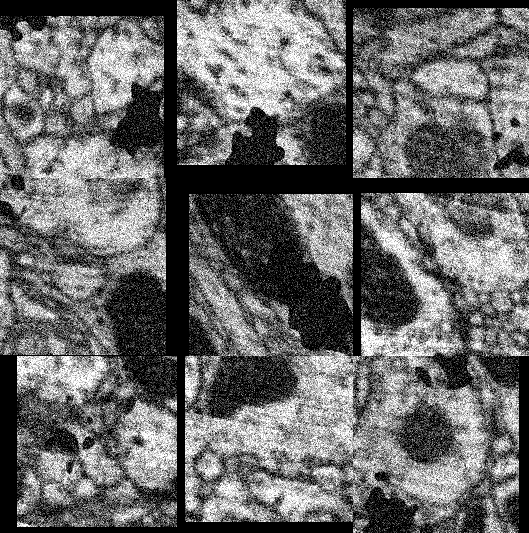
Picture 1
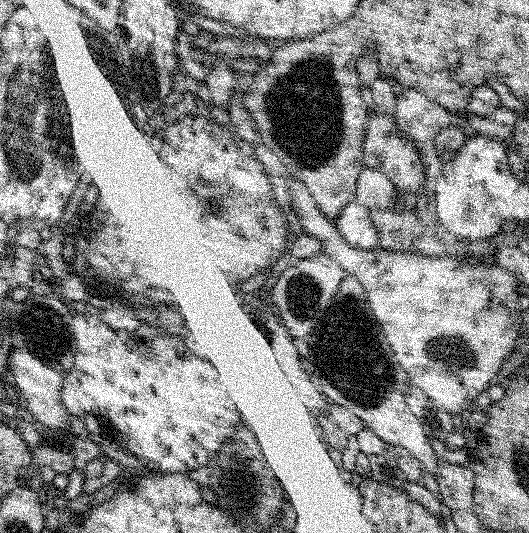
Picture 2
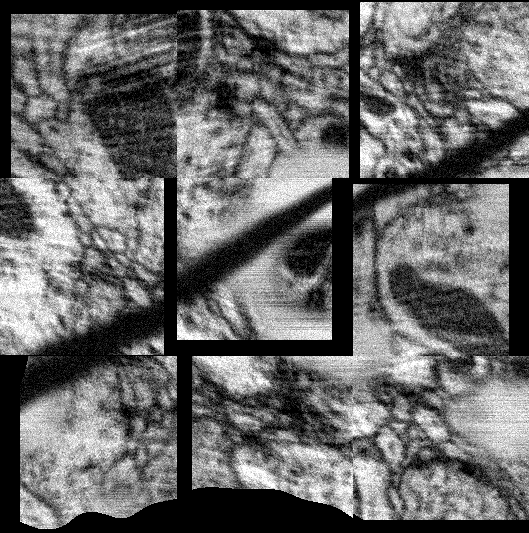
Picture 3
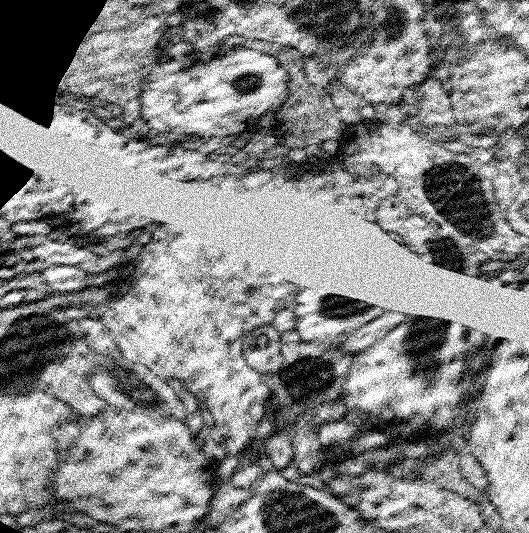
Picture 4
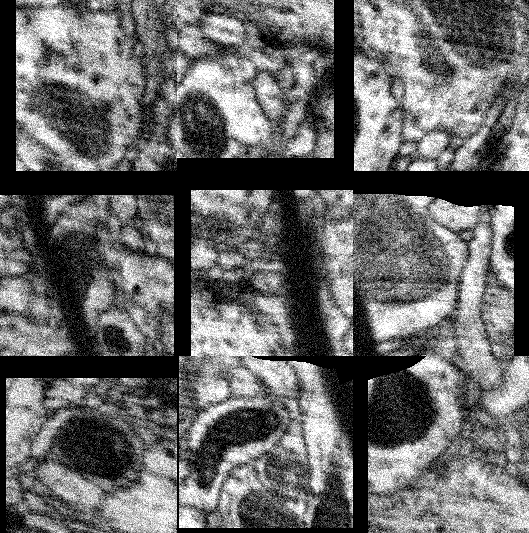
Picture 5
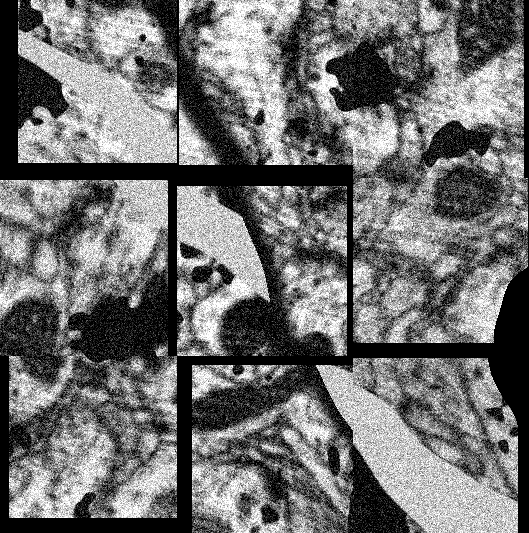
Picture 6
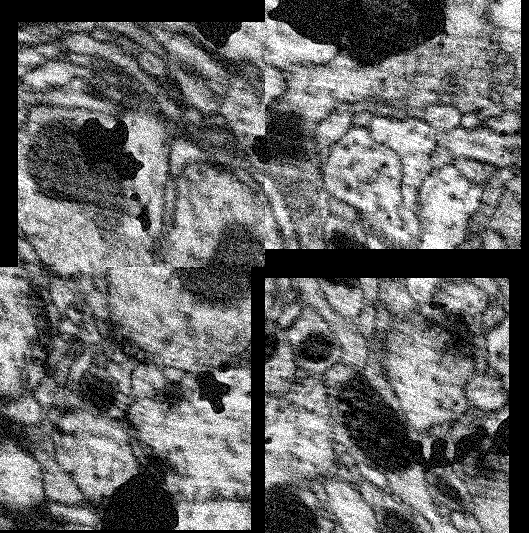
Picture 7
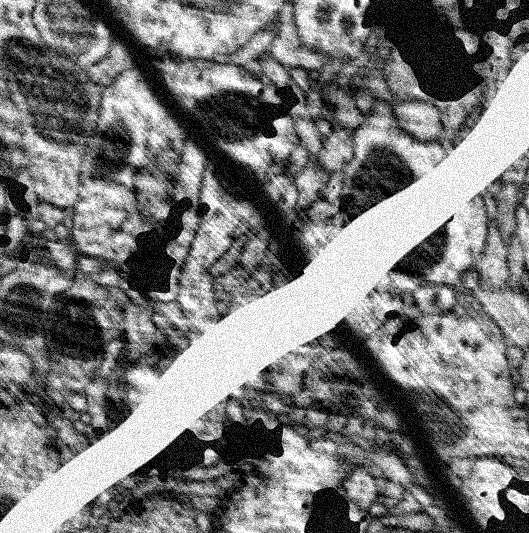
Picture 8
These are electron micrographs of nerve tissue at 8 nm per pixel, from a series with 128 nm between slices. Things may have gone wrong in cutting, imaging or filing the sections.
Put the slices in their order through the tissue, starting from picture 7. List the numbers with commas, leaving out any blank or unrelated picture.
7, 1, 2, 5, 3, 8, 6, 4

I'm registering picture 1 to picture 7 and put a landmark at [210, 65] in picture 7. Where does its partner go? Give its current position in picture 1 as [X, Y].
[29, 229]

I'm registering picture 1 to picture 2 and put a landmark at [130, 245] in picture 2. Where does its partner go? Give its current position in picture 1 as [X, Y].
[394, 459]

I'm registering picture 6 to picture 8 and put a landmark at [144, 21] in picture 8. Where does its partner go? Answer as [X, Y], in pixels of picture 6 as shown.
[250, 495]

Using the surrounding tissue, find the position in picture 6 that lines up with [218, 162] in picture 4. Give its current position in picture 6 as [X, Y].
[285, 136]

